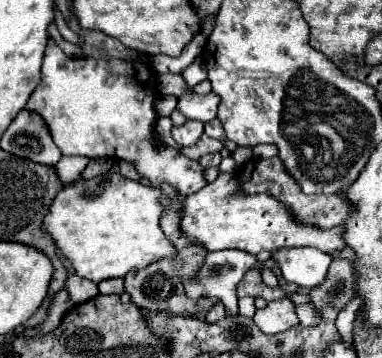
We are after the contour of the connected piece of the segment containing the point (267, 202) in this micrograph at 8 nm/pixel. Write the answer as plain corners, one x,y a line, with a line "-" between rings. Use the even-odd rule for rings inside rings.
234,172
220,174
212,184
206,184
196,194
186,196
180,230
206,248
208,252
238,248
250,254
258,254
262,250
276,252
286,246
314,246
326,254
344,248
342,226
334,226
332,230
320,230
314,226
302,226
294,222
288,210
268,194
244,194
234,178

